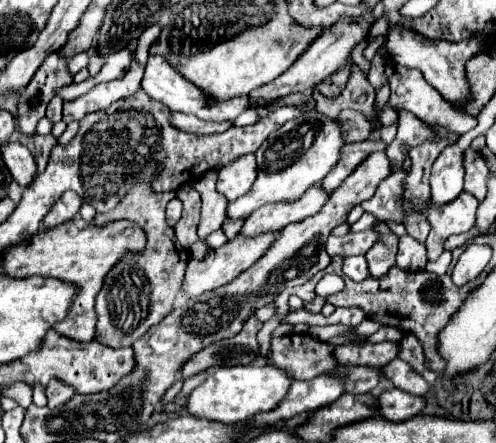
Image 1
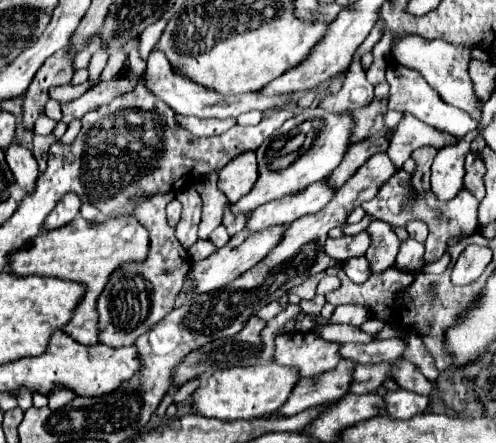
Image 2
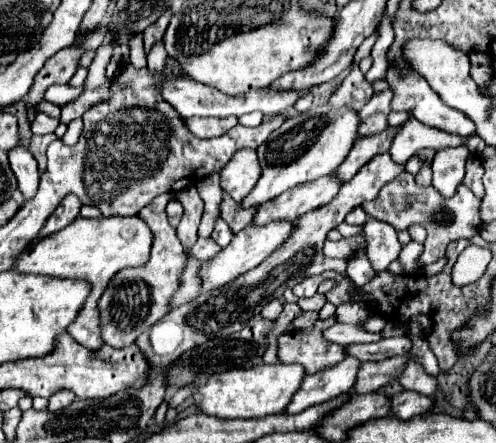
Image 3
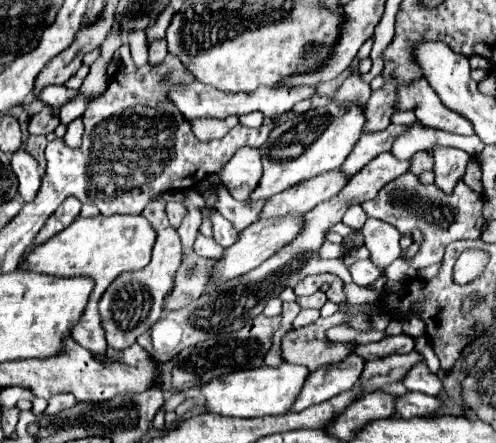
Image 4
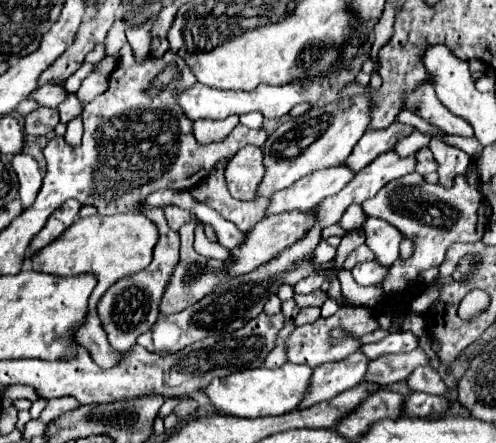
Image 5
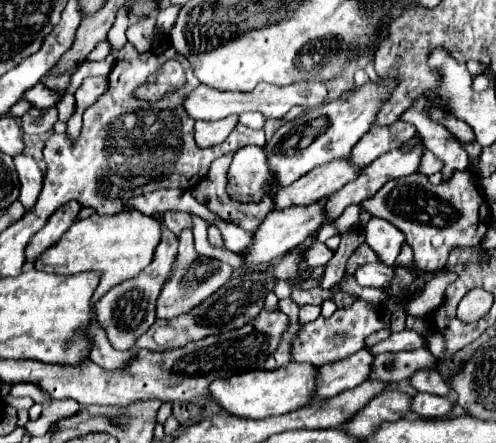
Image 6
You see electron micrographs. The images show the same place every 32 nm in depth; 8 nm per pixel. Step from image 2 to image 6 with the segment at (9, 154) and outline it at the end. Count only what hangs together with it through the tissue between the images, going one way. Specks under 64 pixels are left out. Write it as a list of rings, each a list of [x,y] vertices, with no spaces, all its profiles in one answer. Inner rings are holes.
[[[16,156],[16,170],[18,170],[18,176],[20,176],[20,202],[24,204],[24,208],[30,212],[40,196],[40,190],[42,190],[42,182],[44,182],[44,176],[36,164],[34,158],[30,156]]]

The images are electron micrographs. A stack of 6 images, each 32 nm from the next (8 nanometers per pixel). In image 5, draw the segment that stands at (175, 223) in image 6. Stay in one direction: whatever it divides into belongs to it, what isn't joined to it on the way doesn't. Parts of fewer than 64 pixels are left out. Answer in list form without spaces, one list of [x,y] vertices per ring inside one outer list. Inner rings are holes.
[[[168,206],[166,212],[164,212],[164,216],[166,216],[168,226],[172,230],[176,230],[176,232],[178,232],[178,228],[182,228],[190,220],[190,212],[182,210],[182,208],[176,208],[176,206]]]

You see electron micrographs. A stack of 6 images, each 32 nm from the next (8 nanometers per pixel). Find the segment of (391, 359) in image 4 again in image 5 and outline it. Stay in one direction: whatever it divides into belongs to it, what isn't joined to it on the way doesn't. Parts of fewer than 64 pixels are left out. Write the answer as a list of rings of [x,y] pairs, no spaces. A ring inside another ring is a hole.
[[[422,348],[400,354],[382,354],[368,364],[366,380],[376,380],[376,384],[388,386],[406,380],[406,376],[418,366],[430,366],[430,356]]]

